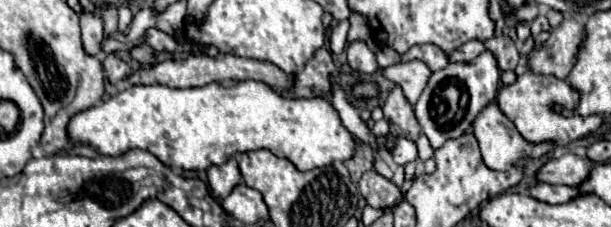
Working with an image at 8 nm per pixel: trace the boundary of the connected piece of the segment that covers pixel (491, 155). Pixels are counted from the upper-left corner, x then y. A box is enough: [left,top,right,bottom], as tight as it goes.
[472,101,552,171]

